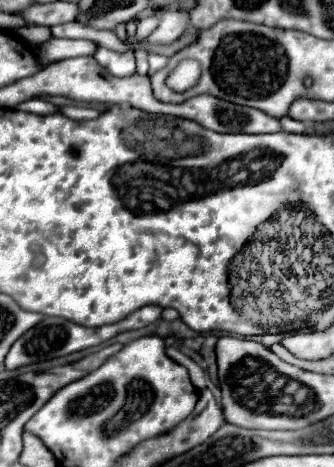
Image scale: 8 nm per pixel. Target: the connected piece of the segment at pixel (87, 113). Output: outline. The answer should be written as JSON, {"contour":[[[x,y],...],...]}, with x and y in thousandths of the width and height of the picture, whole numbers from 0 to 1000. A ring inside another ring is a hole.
{"contour":[[[192,227],[186,240],[192,240],[192,248],[216,253],[216,257],[275,257],[275,253],[299,248],[299,240],[269,227]]]}

